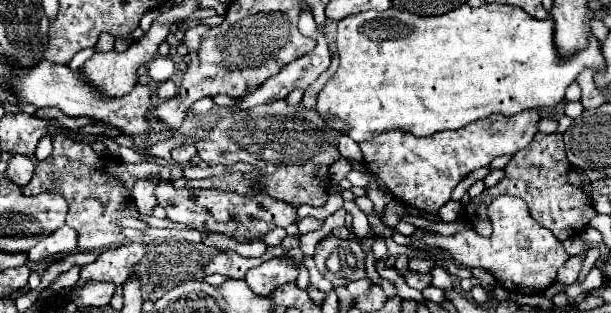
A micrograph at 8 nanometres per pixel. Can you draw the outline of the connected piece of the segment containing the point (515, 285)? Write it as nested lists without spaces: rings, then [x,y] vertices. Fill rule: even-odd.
[[[498,196],[488,206],[488,214],[494,224],[494,232],[490,238],[478,236],[474,230],[464,230],[456,236],[428,232],[424,238],[420,238],[420,242],[430,248],[450,252],[452,258],[466,268],[480,266],[488,270],[490,274],[494,274],[496,282],[510,294],[542,294],[550,284],[554,284],[556,270],[568,260],[562,244],[554,238],[552,232],[532,220],[522,198]]]

